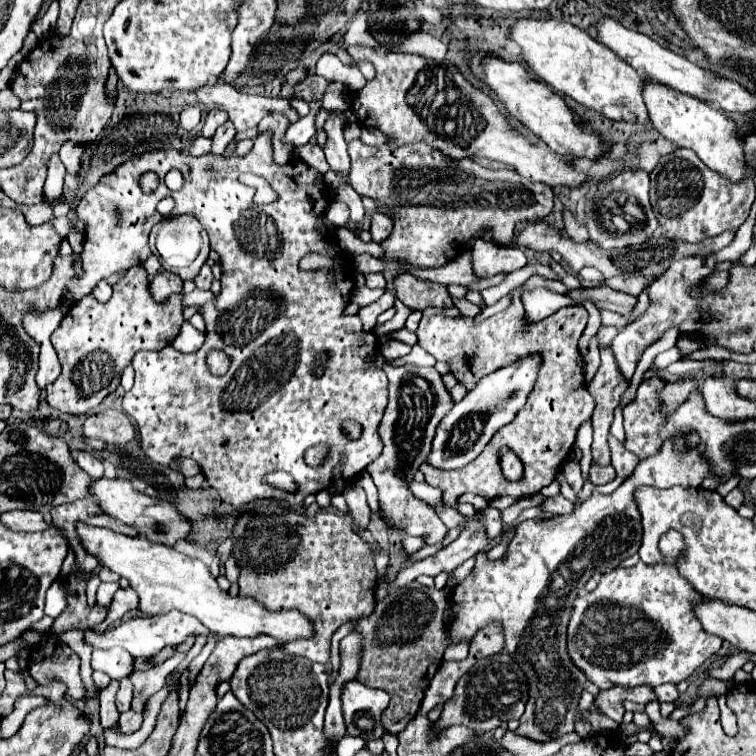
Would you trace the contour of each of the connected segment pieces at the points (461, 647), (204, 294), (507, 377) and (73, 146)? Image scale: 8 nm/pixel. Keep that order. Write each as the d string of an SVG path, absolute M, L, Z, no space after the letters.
M459 643L459 645L453 645L453 647L447 647L445 649L445 661L459 661L463 657L467 657L467 649L469 645L467 643Z
M195 289L191 293L183 293L183 307L201 307L201 305L205 305L211 299L213 299L211 291Z
M539 355L523 357L517 363L503 367L487 377L483 377L473 391L469 391L455 407L441 419L431 455L427 457L427 463L433 465L435 469L459 469L471 463L489 443L489 439L499 431L503 425L511 423L511 419L517 415L517 411L525 405L535 381L537 381L537 371L539 371Z
M65 141L59 149L59 157L61 157L61 161L65 163L65 167L71 175L77 175L81 155L83 155L83 145L77 143L77 141Z

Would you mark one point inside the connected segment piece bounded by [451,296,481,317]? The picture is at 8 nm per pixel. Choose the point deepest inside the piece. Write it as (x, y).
(467, 309)

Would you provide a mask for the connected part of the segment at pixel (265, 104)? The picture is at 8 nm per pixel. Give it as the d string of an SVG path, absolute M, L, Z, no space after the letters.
M223 81L207 85L207 87L199 87L193 93L197 95L197 101L203 103L205 107L225 109L237 131L257 127L265 115L275 113L275 111L285 113L291 123L297 121L297 113L291 109L291 101L283 97L275 99L275 97L245 95Z

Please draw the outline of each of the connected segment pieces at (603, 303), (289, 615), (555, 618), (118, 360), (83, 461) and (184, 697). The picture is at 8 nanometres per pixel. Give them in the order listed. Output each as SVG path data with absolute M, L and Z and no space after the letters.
M601 285L597 289L581 289L581 291L571 291L569 293L571 299L575 301L583 301L583 299L589 299L593 301L597 307L605 307L605 309L611 309L619 315L631 315L635 305L637 305L637 297L635 295L627 295L627 293L621 293L621 291L615 291L607 285Z
M79 523L77 525L79 539L83 547L97 555L101 565L109 567L113 573L127 577L131 587L139 595L139 609L147 615L159 615L169 613L173 609L179 609L187 615L197 617L209 631L219 633L221 637L253 637L253 635L269 635L277 639L281 645L295 641L295 639L307 639L313 637L313 623L305 619L301 611L295 609L281 609L281 611L269 611L251 597L231 595L229 591L223 591L215 577L211 575L209 567L199 561L191 559L185 553L175 551L173 547L151 543L143 537L127 537L109 529L101 527L89 527Z
M681 427L681 435L685 435L685 451L677 451L675 441L667 439L659 447L659 451L635 467L633 475L625 479L625 483L613 491L611 495L593 493L583 505L579 505L571 515L561 515L543 523L523 521L515 537L509 543L507 557L497 561L487 561L487 553L477 553L477 563L469 577L451 593L453 613L455 621L447 625L451 643L459 643L461 639L473 639L477 629L485 627L487 623L501 621L505 627L505 649L503 653L511 655L517 665L523 669L523 673L529 679L529 701L527 709L521 717L521 723L517 727L517 735L533 739L533 741L551 741L561 735L573 733L575 725L575 709L583 691L583 685L587 683L585 675L571 663L567 655L567 623L571 615L571 603L577 597L577 589L581 589L595 573L607 573L615 569L623 559L635 555L641 547L641 515L639 507L635 507L633 493L641 485L651 487L699 487L705 477L711 475L711 465L699 455L699 435L695 435L693 427Z
M141 265L127 269L125 275L117 283L113 283L113 297L107 303L99 303L93 295L83 297L63 317L59 329L53 331L51 343L59 355L59 361L61 361L61 375L51 385L45 387L47 403L61 413L85 415L89 409L97 407L109 393L113 393L117 389L123 369L131 363L131 359L137 351L163 349L165 345L169 345L175 339L183 321L185 319L183 319L181 295L175 293L175 295L171 295L171 299L167 299L167 303L155 303L153 295L149 293L147 271Z
M81 451L79 457L77 457L77 463L79 467L91 475L91 479L101 479L103 477L103 465L99 459L95 459L91 453L85 453Z
M186 669L181 678L180 678L180 694L179 694L179 710L180 710L180 715L179 715L179 719L182 717L182 715L184 714L185 711L185 707L189 698L189 687L187 684L187 680L188 680L188 676L189 676L189 672Z

